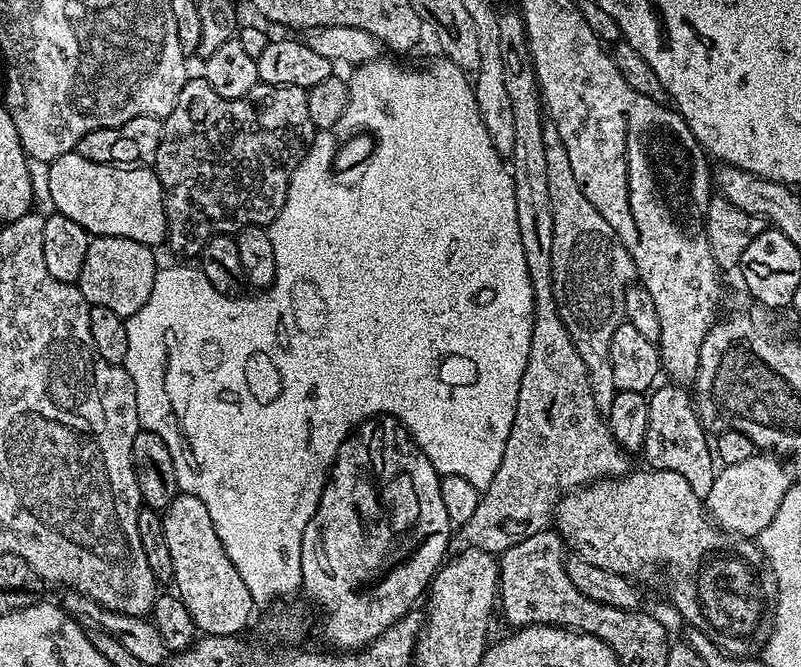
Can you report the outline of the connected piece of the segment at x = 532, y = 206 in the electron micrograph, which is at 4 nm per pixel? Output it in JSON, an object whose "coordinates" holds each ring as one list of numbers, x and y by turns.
{"coordinates":[[518,14,500,16,498,22,498,47,500,48,500,56,502,57,502,78,506,85,506,95,510,97,510,110,514,110,514,150,510,157,510,171,512,173,512,181,514,182,514,203,518,209,518,234,522,234,522,250,526,253,526,272,530,274,530,286,534,296,534,322,532,323,532,337,530,338,530,358,526,362,526,370,522,374,522,386,518,386,518,406,514,414,514,426,510,426,510,438,506,438,506,450,502,454,502,466,498,466,498,474,494,474,494,482,490,482,490,486,485,492,479,493,476,505,472,508,472,513,464,520,464,525,459,525,458,531,455,533,455,543,461,549,477,548,478,550,486,550,493,554,503,554,506,550,510,550,510,546,518,546,518,542,523,542,526,538,531,538,532,535,545,531,553,523,556,504,568,492,575,492,577,488,582,488,586,484,593,484,595,480,607,480,609,478,623,478,630,471,629,453,625,452,620,447,620,443,614,438,614,434,608,428,608,421,605,413,598,410,598,406,594,402,594,394,590,390,590,378,586,370,586,362,582,362,582,354,578,354,578,350,574,346,574,342,570,338,570,334,566,330,566,326,562,322,562,318,558,314,558,306,554,302,554,284,552,282,552,263,550,262,550,249,554,247,554,214,550,210,550,189,548,180,546,179,546,146,542,142,542,134,544,133,545,119,542,117,542,101,540,98,540,85,536,82,536,71,532,68,532,57,528,54,528,35,524,30,524,20]]}

